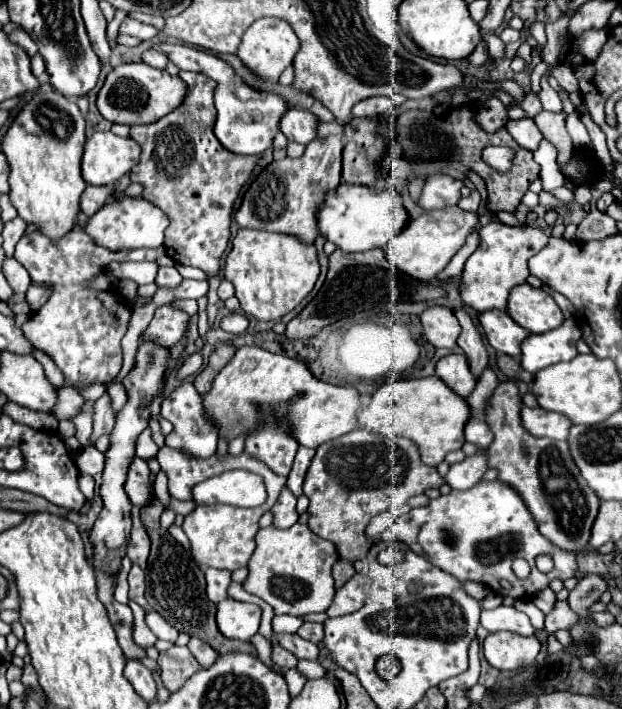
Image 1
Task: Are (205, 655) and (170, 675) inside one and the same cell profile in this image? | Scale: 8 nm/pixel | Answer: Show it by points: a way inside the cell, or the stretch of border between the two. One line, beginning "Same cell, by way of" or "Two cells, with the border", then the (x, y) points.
Two cells, with the border (187, 646), (202, 668)

